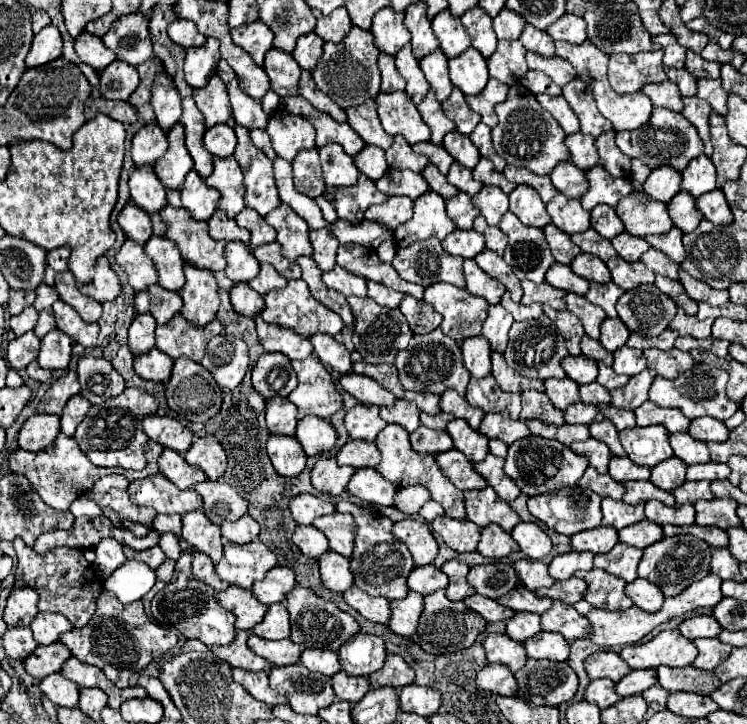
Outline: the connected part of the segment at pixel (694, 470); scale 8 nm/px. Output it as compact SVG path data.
M708 462L708 464L688 466L686 480L708 480L708 482L714 482L714 480L720 480L720 478L728 478L728 474L730 474L728 464Z

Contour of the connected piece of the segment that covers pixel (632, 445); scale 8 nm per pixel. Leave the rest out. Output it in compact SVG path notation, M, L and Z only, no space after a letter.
M656 424L656 426L646 426L646 428L630 428L620 432L620 442L632 462L638 466L648 466L654 468L662 460L674 456L672 446L668 442L670 432Z

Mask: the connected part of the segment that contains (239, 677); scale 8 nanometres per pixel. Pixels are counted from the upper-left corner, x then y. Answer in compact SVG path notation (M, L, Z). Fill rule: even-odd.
M234 668L234 680L242 684L254 698L266 702L268 706L286 704L286 696L280 696L268 686L268 674L266 672L248 672L242 668Z

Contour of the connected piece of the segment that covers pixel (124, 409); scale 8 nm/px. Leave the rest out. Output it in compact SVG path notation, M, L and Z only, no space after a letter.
M124 388L124 392L116 398L108 398L102 404L90 406L86 418L80 422L74 440L80 450L86 452L92 464L96 466L120 466L130 470L142 470L146 466L144 458L144 442L148 440L142 430L142 418L156 414L158 400L146 394L140 388Z

